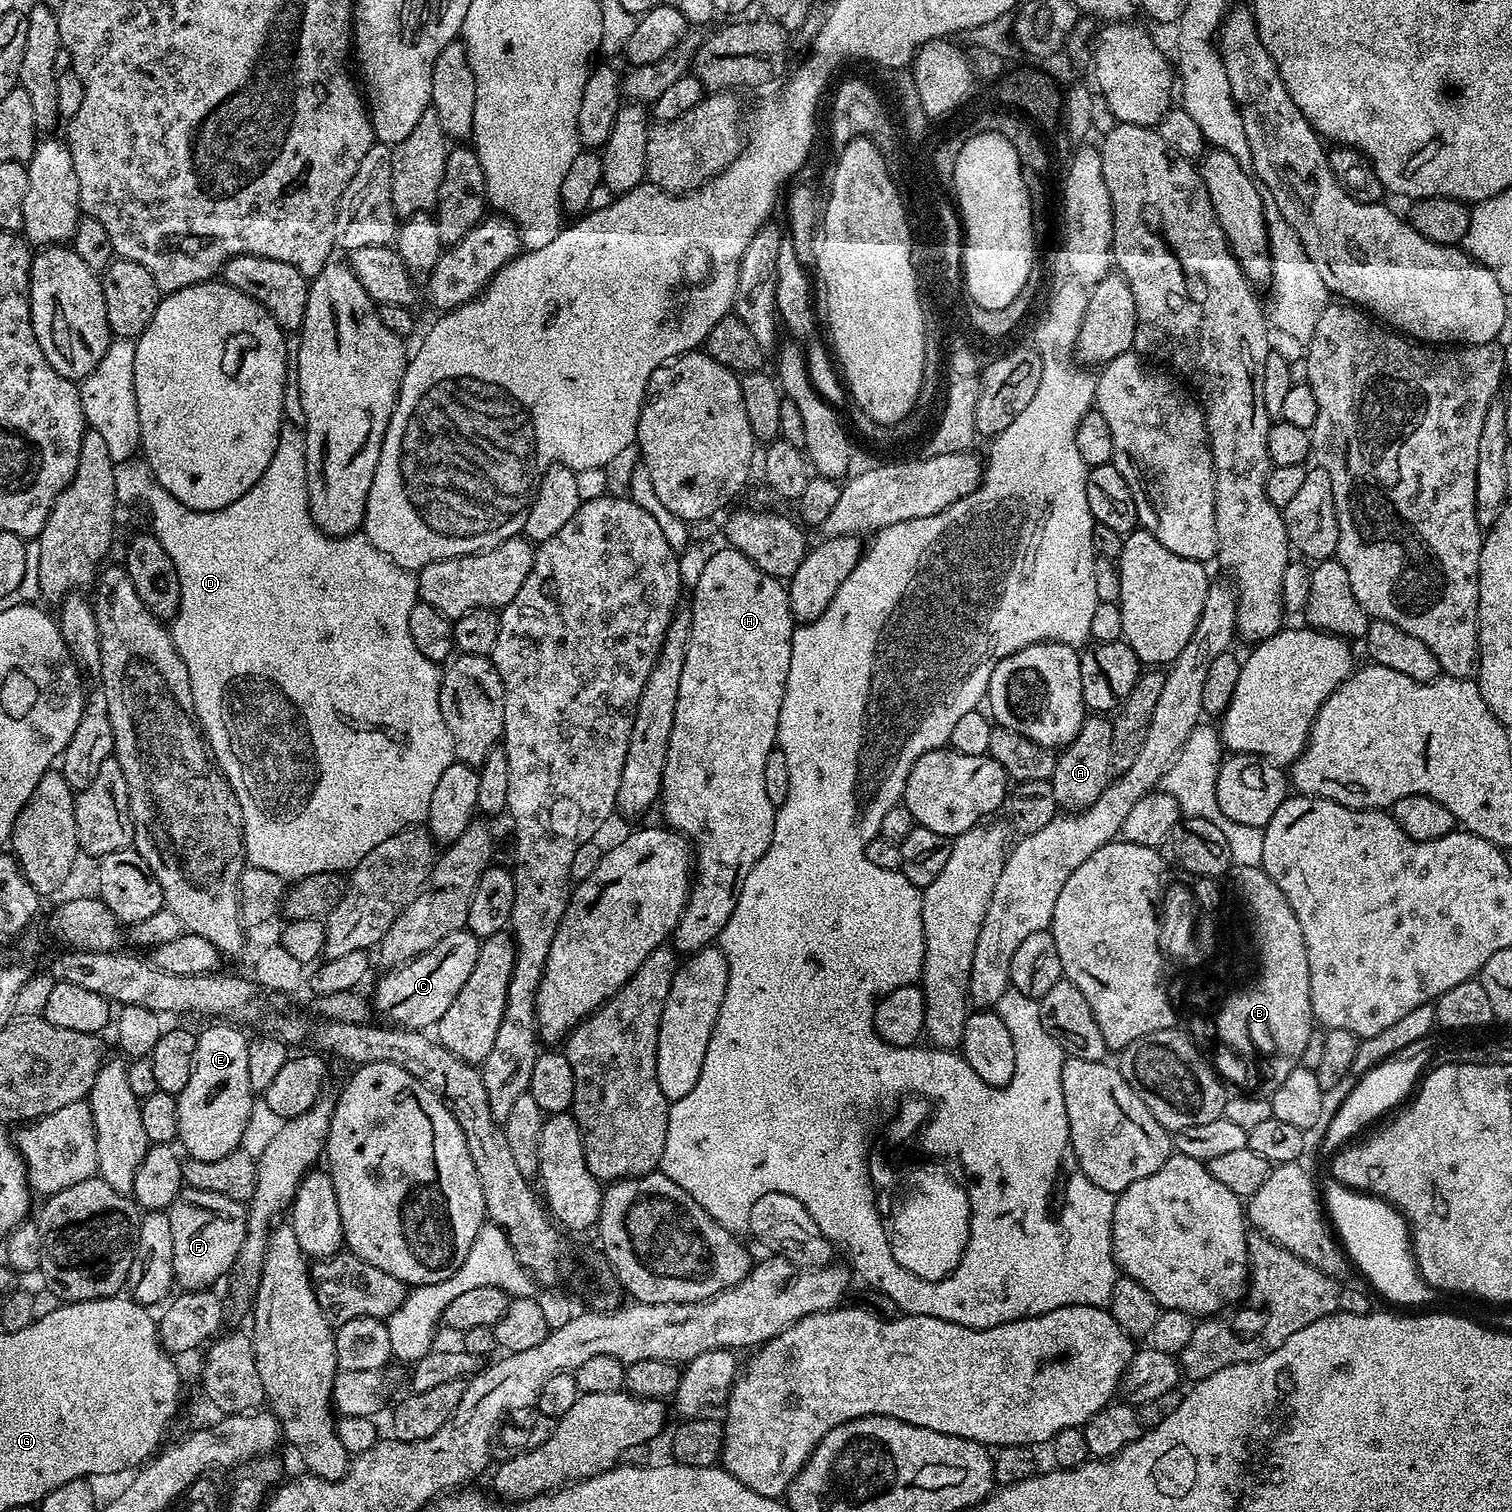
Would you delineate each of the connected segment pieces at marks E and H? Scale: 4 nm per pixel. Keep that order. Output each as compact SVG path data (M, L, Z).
M227 1022L209 1024L209 1028L199 1029L190 1082L176 1096L179 1147L185 1157L202 1162L226 1158L243 1145L254 1099L246 1059L249 1037Z
M721 546L701 566L700 577L696 580L696 589L692 592L690 611L692 613L690 642L686 646L686 662L682 662L682 678L678 682L678 706L674 706L674 730L670 730L670 746L668 747L662 789L663 823L672 831L687 836L694 845L694 879L692 887L688 890L688 904L684 907L682 918L670 937L671 947L680 954L699 952L700 949L709 947L719 937L726 922L730 922L730 914L734 914L734 906L738 906L738 894L742 890L742 882L746 882L746 874L750 874L750 870L756 864L759 856L766 854L766 850L774 838L777 805L772 804L770 797L766 794L766 758L778 744L776 731L782 710L786 674L790 674L790 646L794 631L787 587L781 581L775 580L770 574L758 570L758 566L754 566L754 562L750 562L750 558L746 558L746 554L727 546Z

